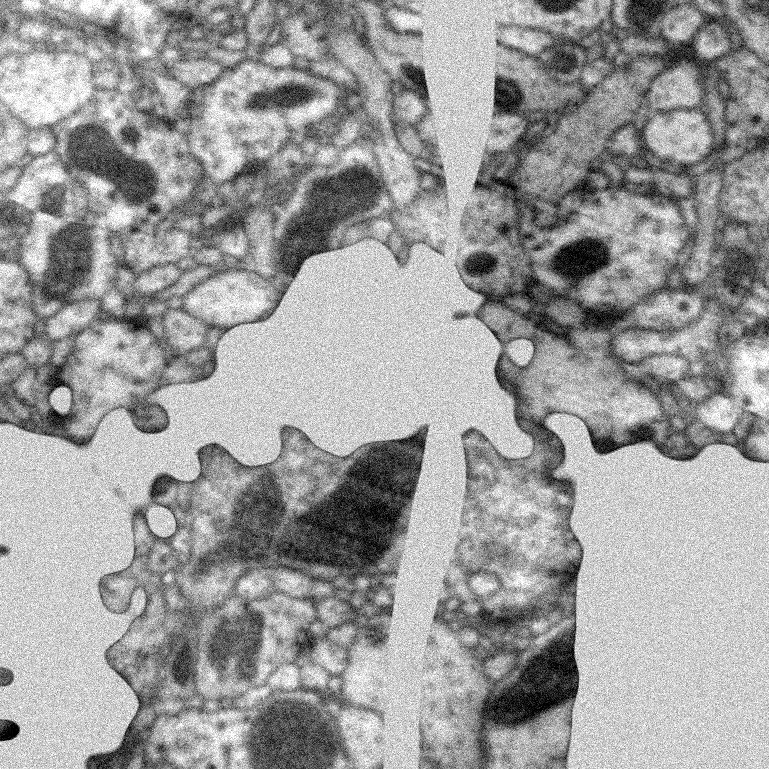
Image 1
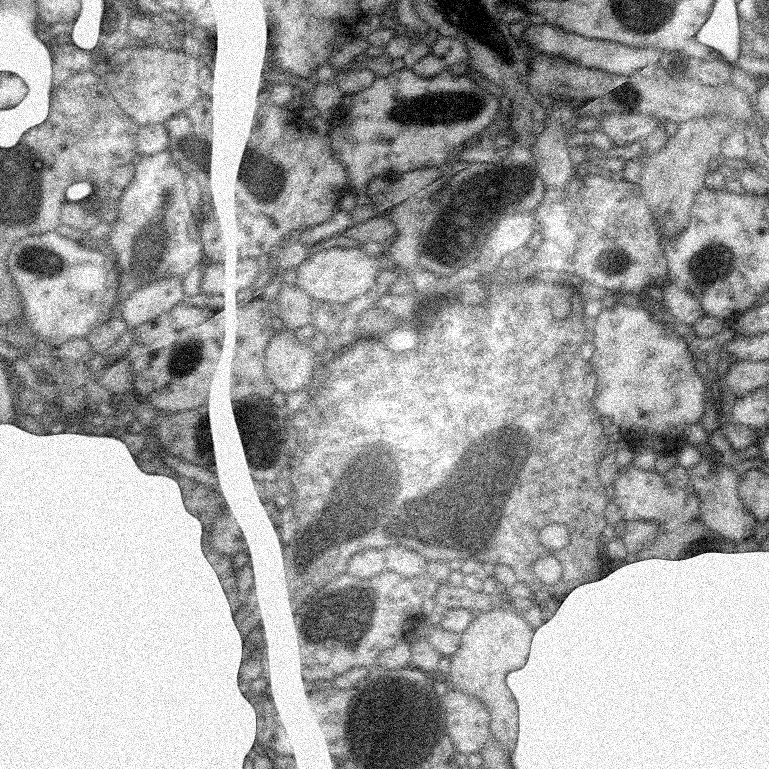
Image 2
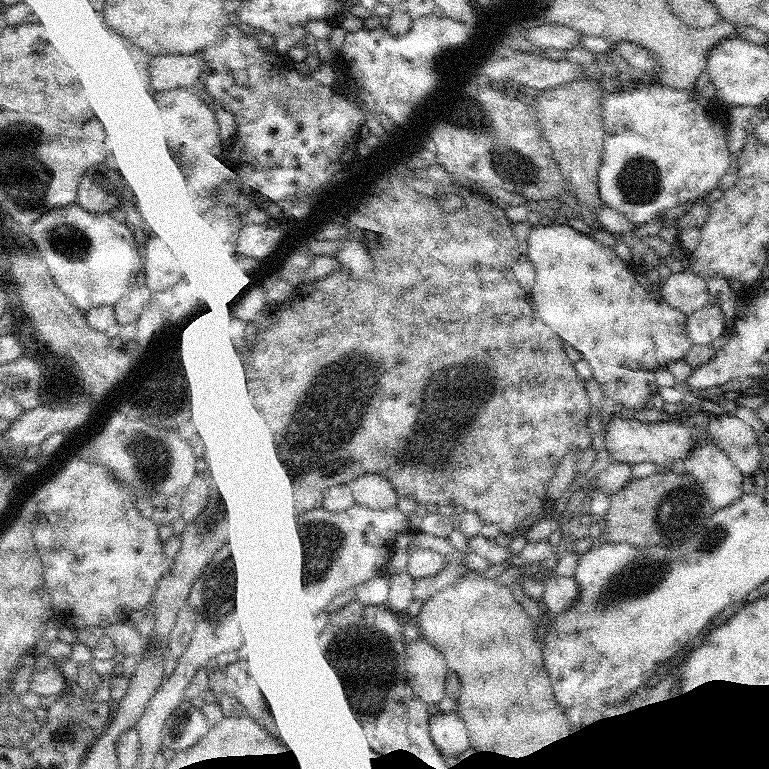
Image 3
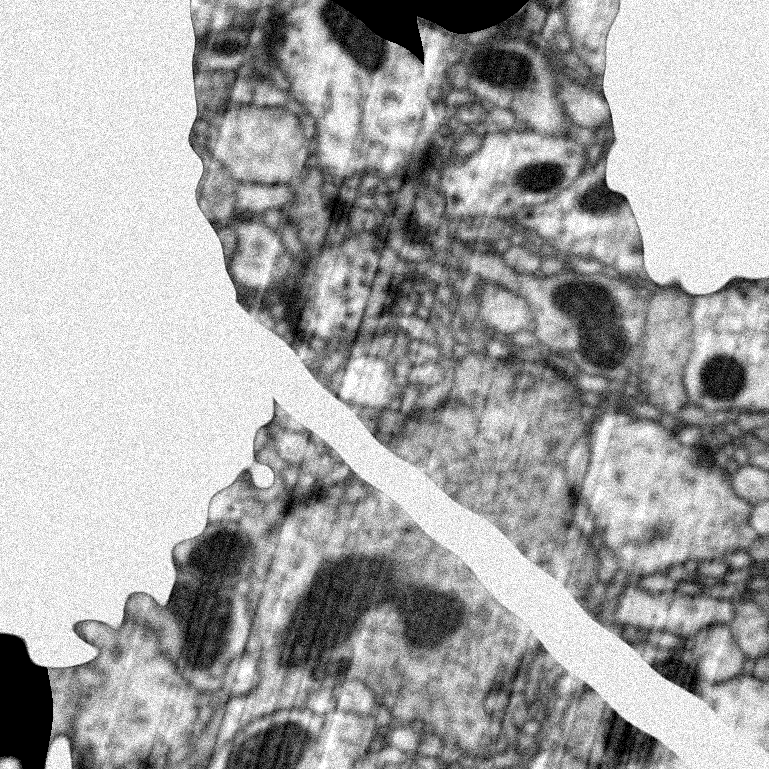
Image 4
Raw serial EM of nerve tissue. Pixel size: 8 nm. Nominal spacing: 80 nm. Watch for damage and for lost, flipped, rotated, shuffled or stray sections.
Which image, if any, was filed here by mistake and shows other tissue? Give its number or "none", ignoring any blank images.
none

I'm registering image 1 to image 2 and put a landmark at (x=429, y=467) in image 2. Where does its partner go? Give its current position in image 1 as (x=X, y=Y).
(x=311, y=483)

